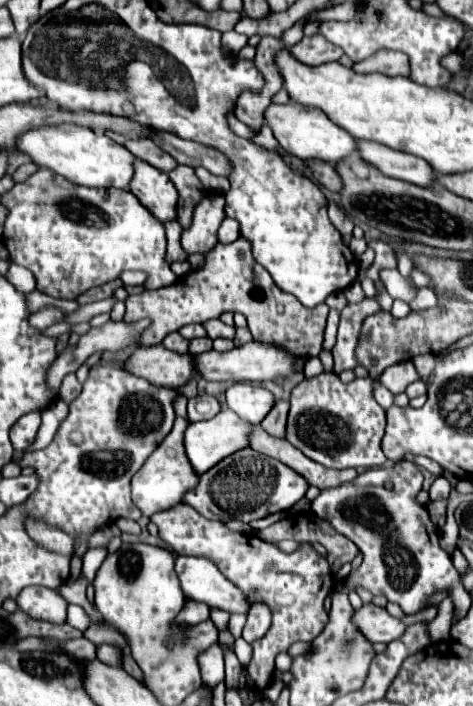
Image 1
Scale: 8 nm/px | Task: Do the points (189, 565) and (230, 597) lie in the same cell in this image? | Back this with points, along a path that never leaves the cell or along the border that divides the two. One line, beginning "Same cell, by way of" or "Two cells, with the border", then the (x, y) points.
Same cell, by way of (208, 584)

